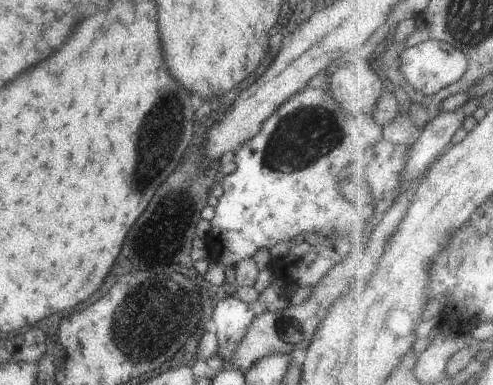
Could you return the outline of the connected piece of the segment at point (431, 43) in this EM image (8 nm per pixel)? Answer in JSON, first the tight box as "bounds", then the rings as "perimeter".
{"bounds":[400,40,470,95],"perimeter":[[[428,40],[423,44],[408,48],[400,58],[403,72],[411,83],[412,89],[426,95],[439,94],[444,88],[458,83],[470,69],[470,58],[462,51],[445,41]]]}

